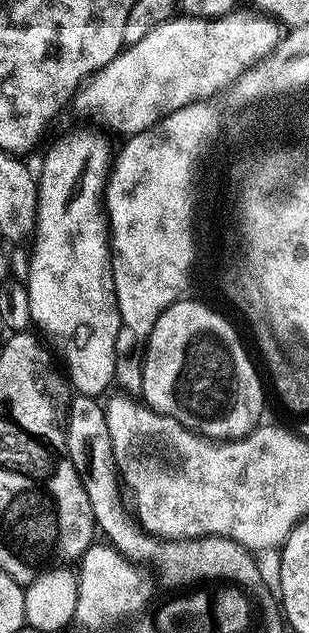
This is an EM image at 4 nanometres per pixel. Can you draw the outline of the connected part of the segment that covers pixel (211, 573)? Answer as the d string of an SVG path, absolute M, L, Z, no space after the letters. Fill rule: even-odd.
M80 394L74 395L72 399L70 399L67 421L65 424L65 445L67 446L67 450L69 451L71 462L75 466L75 470L81 476L81 481L83 482L83 490L87 490L87 498L91 502L93 519L95 521L96 527L99 529L100 535L102 532L102 534L105 535L102 537L104 537L104 539L108 541L108 543L112 544L118 552L122 552L122 554L124 554L126 558L132 560L134 564L138 566L144 566L146 569L153 568L154 573L152 572L152 575L155 577L155 580L155 575L157 575L157 580L162 584L163 587L179 588L175 590L185 590L190 586L193 586L188 586L188 584L193 584L196 582L196 580L221 580L219 582L232 582L234 585L238 585L245 590L252 590L251 588L257 588L260 586L261 568L256 564L255 561L253 561L253 559L255 559L254 553L250 551L250 549L244 548L242 544L236 544L234 540L228 540L227 538L223 538L222 536L196 536L195 538L191 538L190 540L165 540L162 536L153 536L152 533L145 531L145 529L139 523L136 515L134 515L134 513L131 511L130 505L127 503L127 500L127 505L125 505L125 500L123 497L121 497L121 492L123 493L123 481L118 473L117 463L115 462L115 458L113 457L113 451L111 450L111 434L107 430L107 418L105 417L105 409L100 399L91 396L83 396Z

